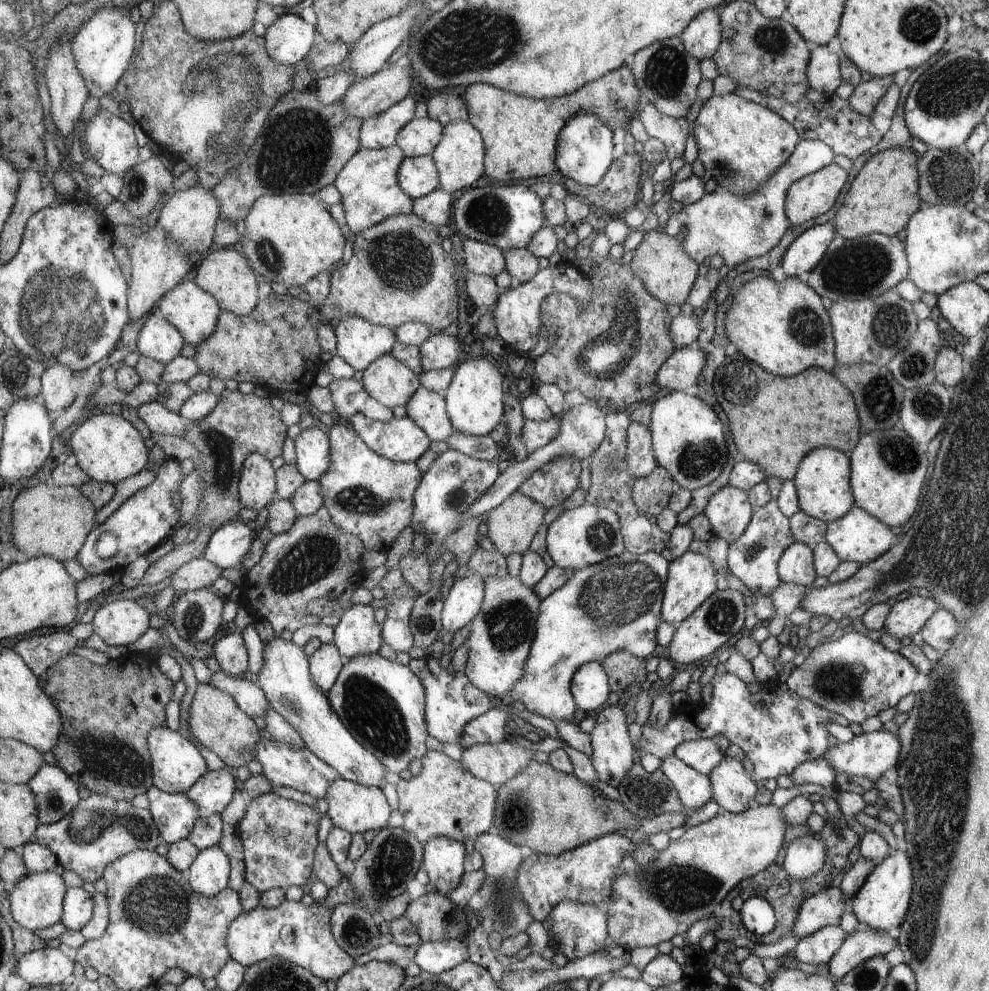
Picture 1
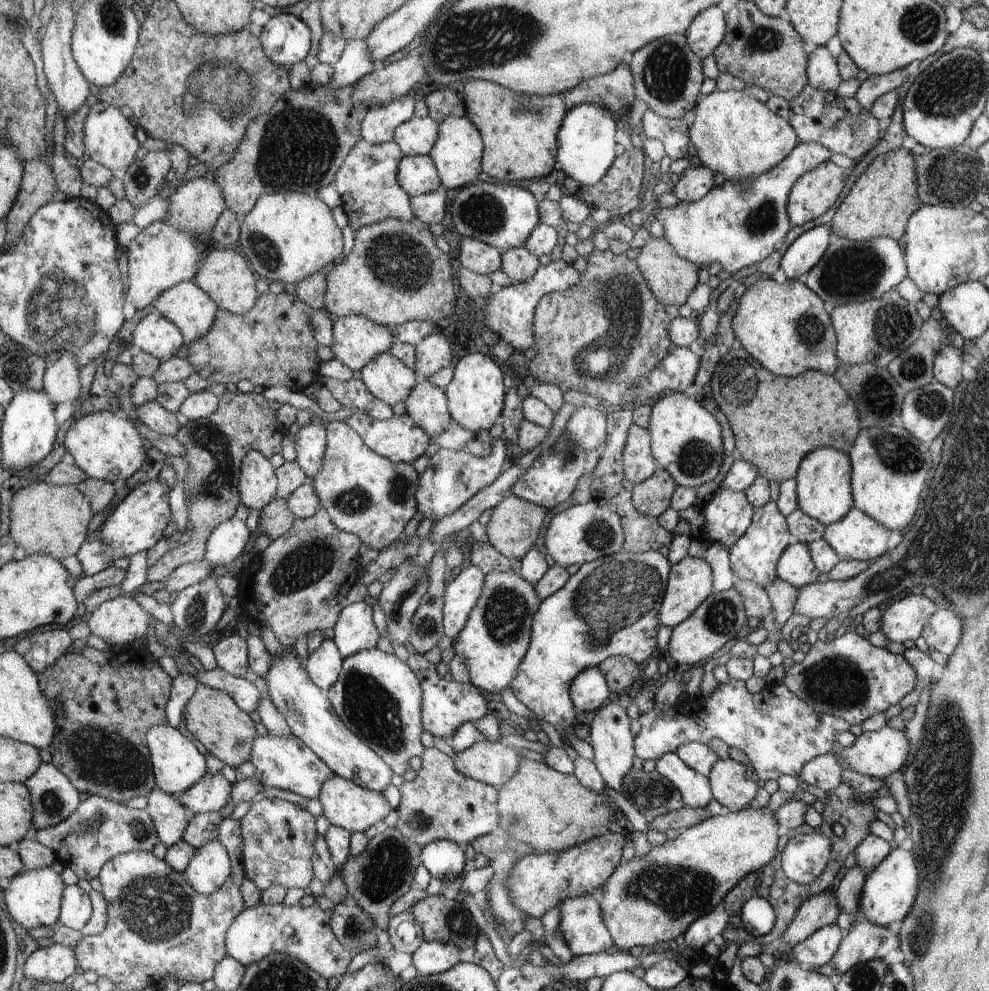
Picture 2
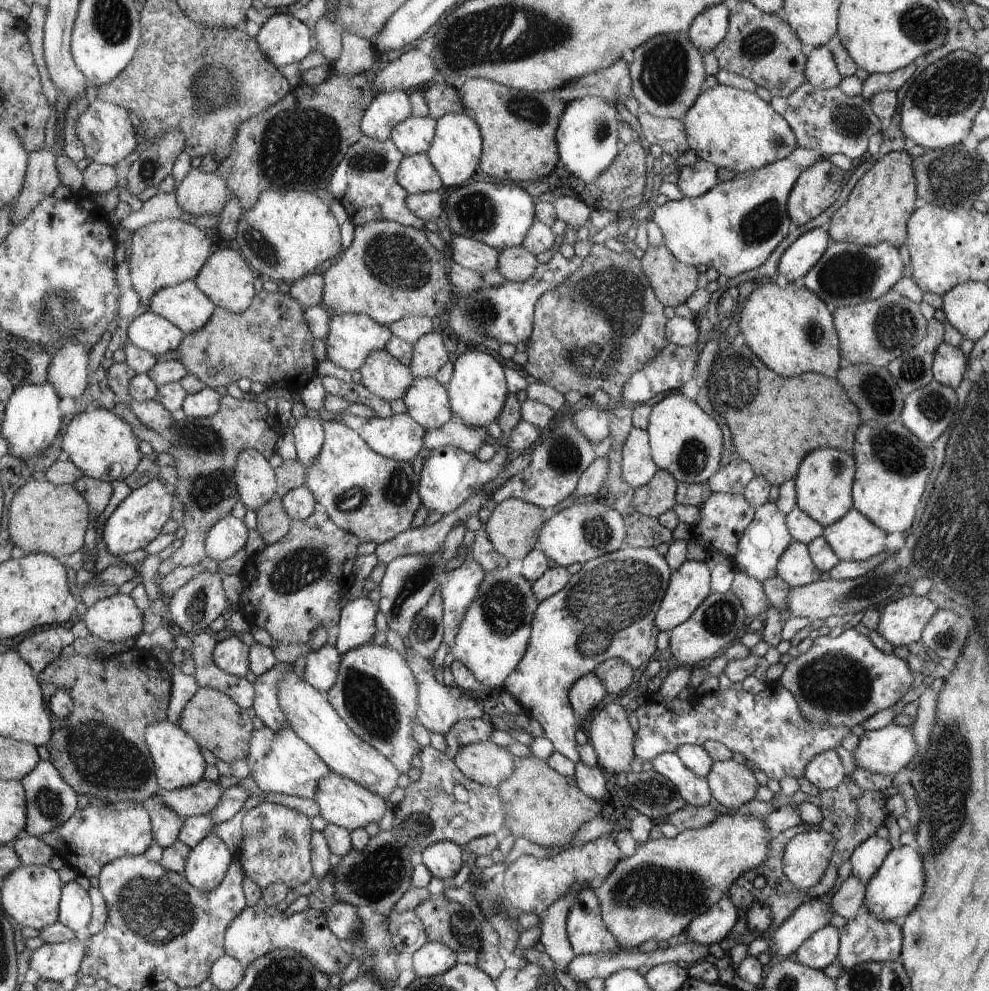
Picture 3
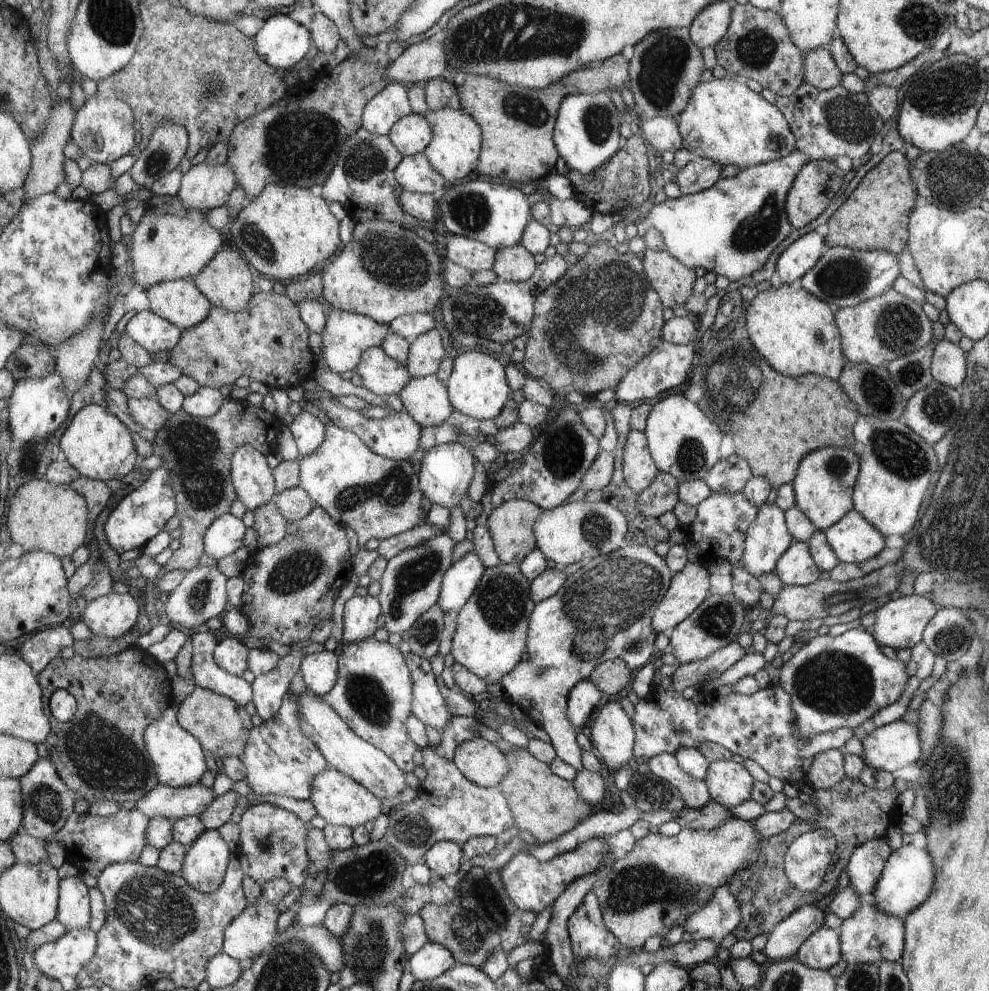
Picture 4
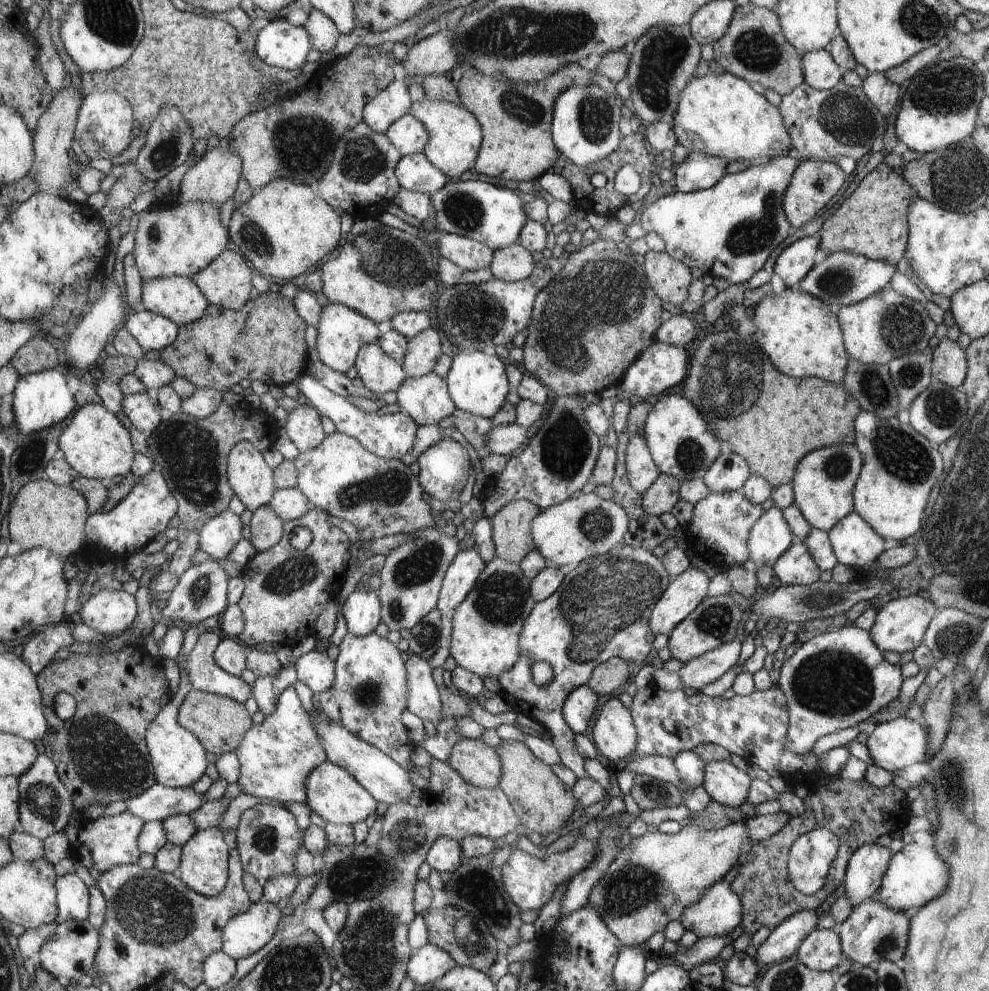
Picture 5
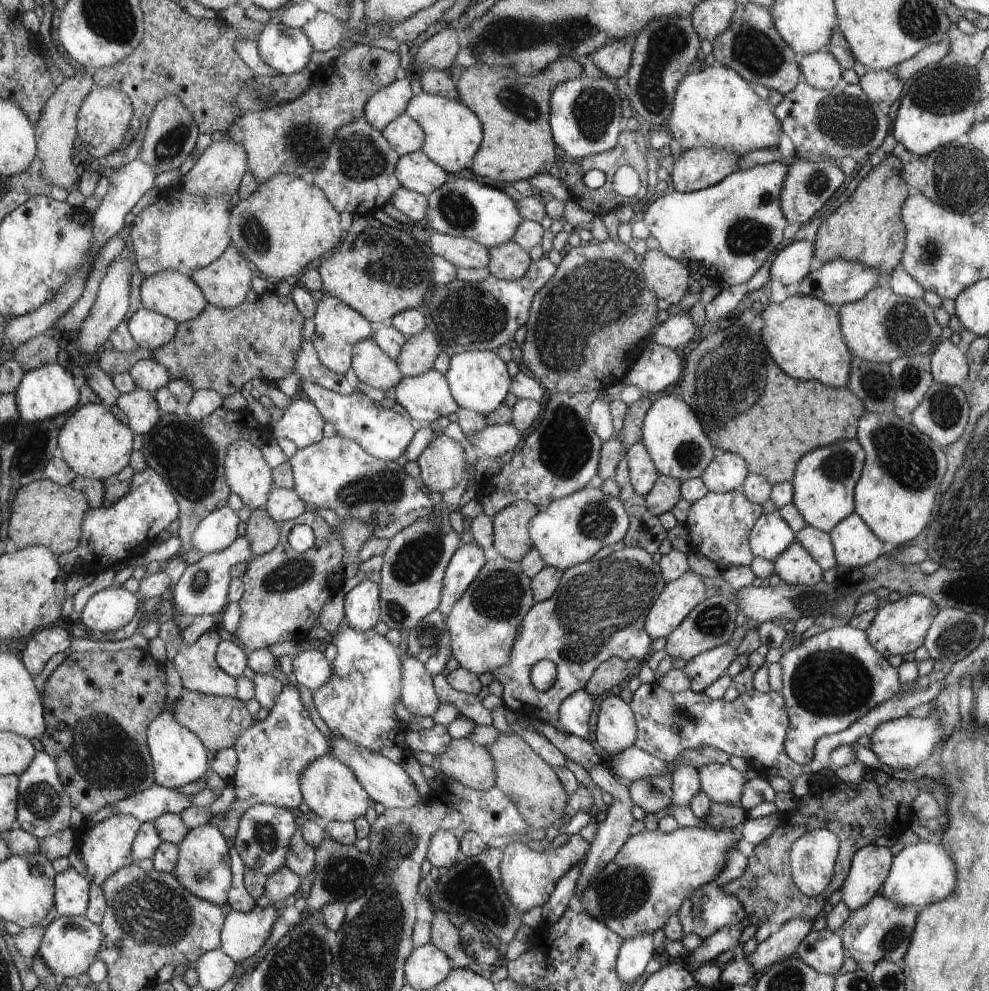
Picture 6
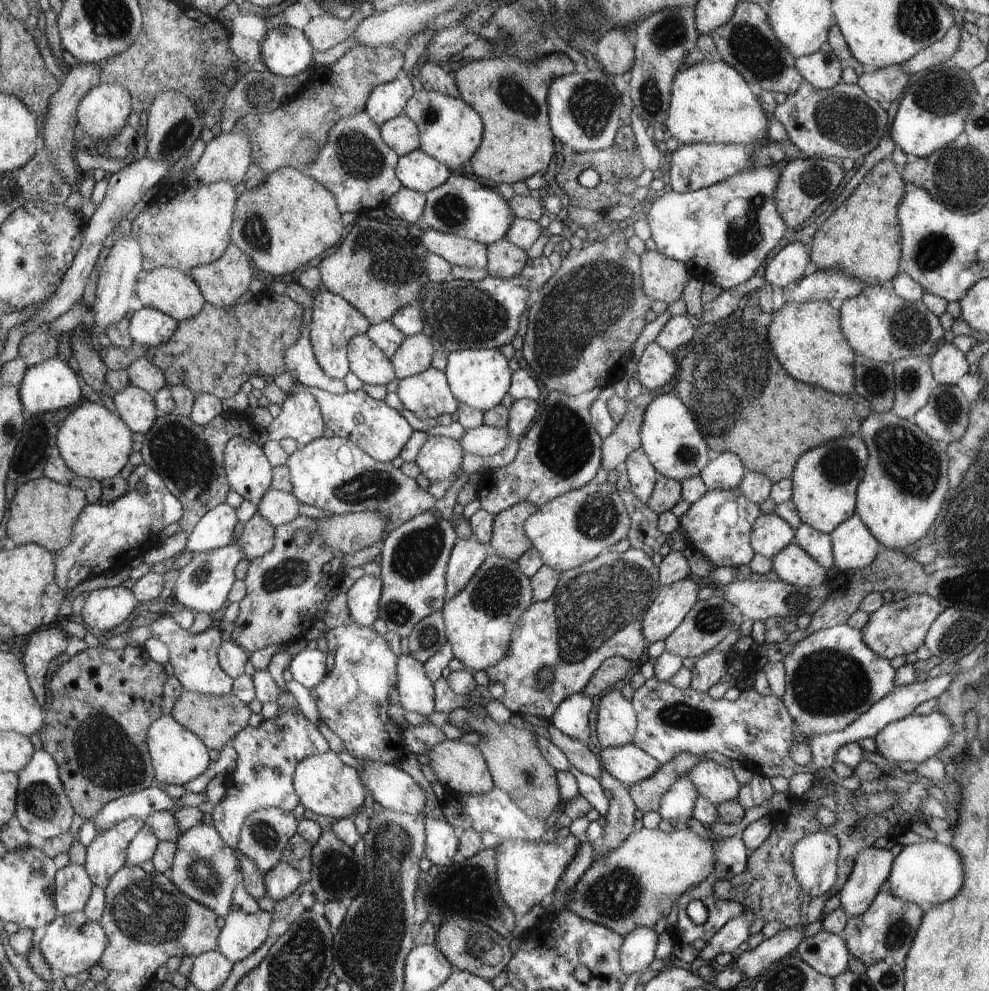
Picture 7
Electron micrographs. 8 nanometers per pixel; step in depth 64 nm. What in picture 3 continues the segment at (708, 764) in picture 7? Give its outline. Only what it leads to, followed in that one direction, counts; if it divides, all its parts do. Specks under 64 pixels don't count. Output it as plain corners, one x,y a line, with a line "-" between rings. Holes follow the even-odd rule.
734,759
714,761
705,779
712,789
713,801
729,810
744,807
758,790
752,770

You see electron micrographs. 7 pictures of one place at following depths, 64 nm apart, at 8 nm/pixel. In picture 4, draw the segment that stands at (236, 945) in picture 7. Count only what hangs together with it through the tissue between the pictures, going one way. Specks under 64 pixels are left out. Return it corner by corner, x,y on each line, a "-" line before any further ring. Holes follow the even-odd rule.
256,901
237,915
225,935
224,952
242,962
253,961
276,938
280,912
266,901

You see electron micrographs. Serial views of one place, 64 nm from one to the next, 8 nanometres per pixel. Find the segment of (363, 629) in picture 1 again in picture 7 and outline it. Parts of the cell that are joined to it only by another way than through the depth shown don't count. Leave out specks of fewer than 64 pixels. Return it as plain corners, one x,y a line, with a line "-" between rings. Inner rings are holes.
364,575
355,580
346,594
352,622
368,628
378,620
383,590
384,581
380,577

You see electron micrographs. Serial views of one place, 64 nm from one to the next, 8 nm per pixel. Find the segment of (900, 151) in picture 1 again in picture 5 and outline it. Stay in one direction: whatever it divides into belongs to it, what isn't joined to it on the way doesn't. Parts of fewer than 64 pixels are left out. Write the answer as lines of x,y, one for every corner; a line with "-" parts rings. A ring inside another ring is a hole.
889,153
854,191
840,201
839,208
826,218
818,235
822,251
827,256
846,252
897,265
905,256
909,243
907,214
910,196
910,186
902,176
902,158

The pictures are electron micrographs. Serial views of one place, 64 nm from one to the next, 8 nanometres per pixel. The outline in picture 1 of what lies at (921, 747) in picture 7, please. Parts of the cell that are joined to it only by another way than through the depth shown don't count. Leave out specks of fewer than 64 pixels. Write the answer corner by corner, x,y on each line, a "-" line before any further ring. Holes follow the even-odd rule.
880,729
870,733
862,733
854,736
850,742
838,742
826,751
824,758
830,765
830,768
836,770
836,774
850,774
868,780
878,780
890,768
896,767
901,758
901,737
896,733
885,732

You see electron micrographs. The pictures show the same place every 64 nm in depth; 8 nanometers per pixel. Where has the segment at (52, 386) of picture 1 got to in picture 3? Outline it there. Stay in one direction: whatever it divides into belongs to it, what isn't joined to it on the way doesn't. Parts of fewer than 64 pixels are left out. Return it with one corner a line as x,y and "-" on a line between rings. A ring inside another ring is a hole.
69,342
54,352
46,380
57,388
62,398
78,398
88,386
90,351
84,344

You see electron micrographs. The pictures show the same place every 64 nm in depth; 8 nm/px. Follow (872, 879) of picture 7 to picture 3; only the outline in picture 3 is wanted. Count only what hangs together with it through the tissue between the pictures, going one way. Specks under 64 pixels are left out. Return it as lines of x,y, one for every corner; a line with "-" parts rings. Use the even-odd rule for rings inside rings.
878,835
870,836
852,851
851,874
862,878
865,885
868,884
892,849
888,839
881,839

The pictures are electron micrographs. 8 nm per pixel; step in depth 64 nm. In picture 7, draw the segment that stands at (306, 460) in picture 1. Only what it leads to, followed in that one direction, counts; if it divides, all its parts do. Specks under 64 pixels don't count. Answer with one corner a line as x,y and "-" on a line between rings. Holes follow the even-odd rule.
296,386
287,396
279,416
267,427
270,439
281,441
292,438
299,447
303,447
322,437
324,422
320,416
321,405
312,388

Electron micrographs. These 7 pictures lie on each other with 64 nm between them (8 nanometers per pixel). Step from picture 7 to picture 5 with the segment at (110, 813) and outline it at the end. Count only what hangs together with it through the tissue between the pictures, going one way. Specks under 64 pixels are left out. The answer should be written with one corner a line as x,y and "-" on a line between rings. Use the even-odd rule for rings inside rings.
154,784
148,791
126,800
126,811
144,822
162,821
173,815
190,815
204,801
202,793
192,788
173,788

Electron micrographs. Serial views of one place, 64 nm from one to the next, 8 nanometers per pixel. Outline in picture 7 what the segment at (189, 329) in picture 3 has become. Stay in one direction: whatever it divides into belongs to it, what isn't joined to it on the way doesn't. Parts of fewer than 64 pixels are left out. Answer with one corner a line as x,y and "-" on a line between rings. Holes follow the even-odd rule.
167,266
147,272
146,276
137,282
135,292
144,307
158,309
158,312
166,313
179,322
196,316
204,310
207,303
200,286
189,273

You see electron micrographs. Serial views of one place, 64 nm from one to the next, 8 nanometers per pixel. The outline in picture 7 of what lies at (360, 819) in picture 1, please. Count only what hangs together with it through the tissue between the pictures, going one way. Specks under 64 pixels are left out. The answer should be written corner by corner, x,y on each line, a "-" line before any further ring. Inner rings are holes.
332,750
304,758
294,771
293,782
300,803
306,810
339,820
350,819
350,816
360,808
362,811
368,792
356,769
343,763
338,753

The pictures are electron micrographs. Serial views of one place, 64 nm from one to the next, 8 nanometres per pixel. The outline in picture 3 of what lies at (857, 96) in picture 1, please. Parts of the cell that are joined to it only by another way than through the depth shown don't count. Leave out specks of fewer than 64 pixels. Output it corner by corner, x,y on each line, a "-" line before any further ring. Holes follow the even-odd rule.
914,61
908,67
898,69
891,73
874,73
869,75
862,86
862,98
872,100
878,92
898,91
906,84
909,78
912,78
913,71
917,68
919,61

